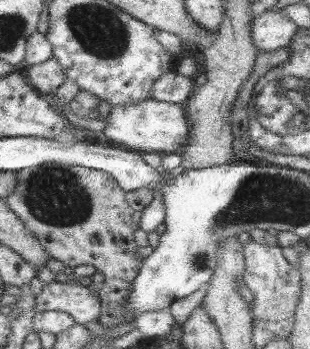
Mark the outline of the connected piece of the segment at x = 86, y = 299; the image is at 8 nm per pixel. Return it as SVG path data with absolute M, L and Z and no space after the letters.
M59 283L43 284L41 293L34 299L37 312L64 311L76 324L91 323L100 316L102 305L100 297L81 284Z

